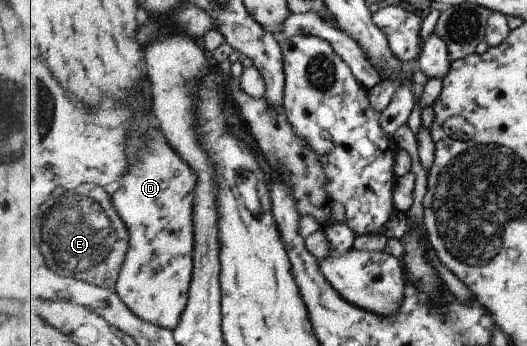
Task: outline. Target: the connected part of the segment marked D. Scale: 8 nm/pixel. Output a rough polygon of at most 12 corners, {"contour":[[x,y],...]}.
{"contour":[[150,131],[113,194],[117,291],[175,330],[196,272],[195,170]]}

